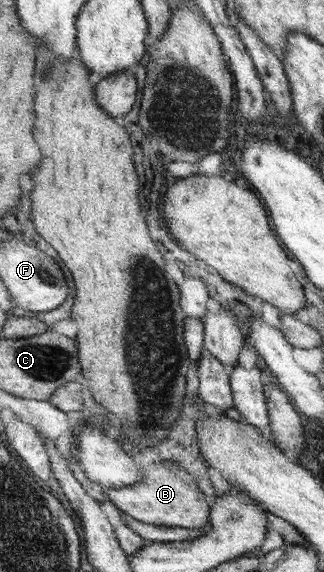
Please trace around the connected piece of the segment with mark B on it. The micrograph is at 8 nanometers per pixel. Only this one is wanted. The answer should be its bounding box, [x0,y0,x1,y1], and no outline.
[107,460,212,529]

